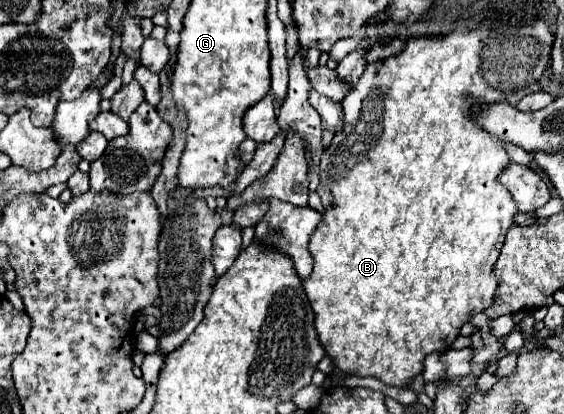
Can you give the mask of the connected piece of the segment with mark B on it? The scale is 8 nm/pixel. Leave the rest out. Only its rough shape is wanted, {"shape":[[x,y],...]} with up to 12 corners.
{"shape":[[495,26],[367,64],[303,280],[397,388],[491,306]]}

